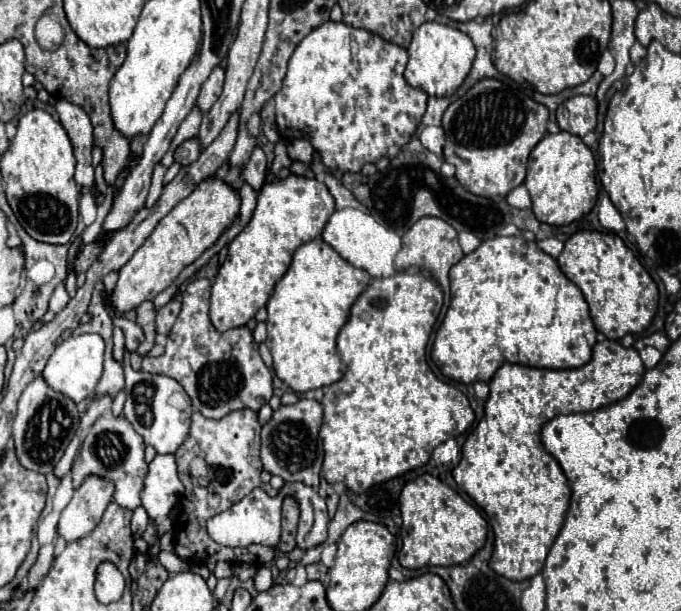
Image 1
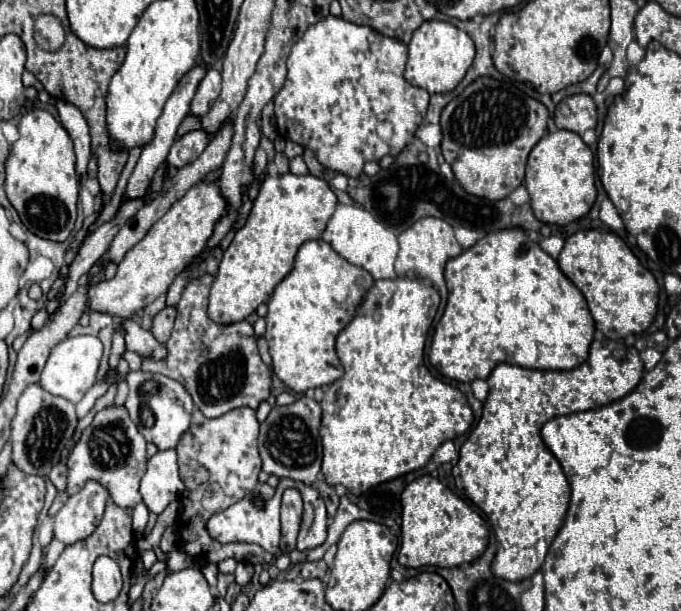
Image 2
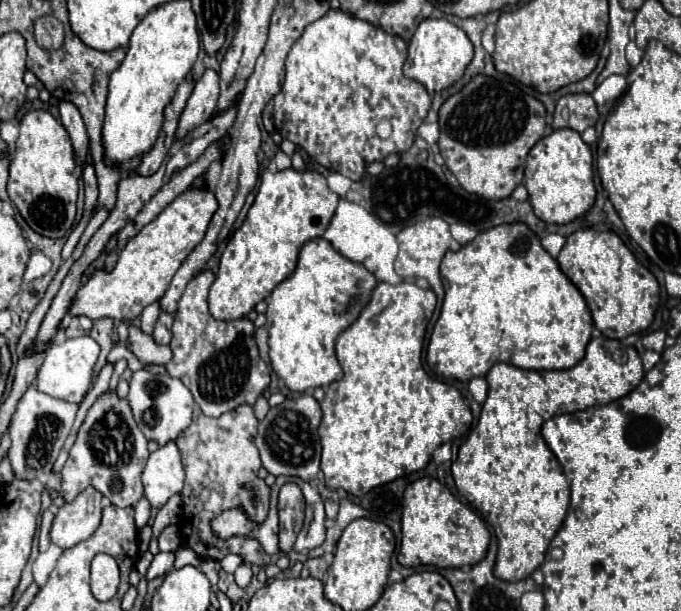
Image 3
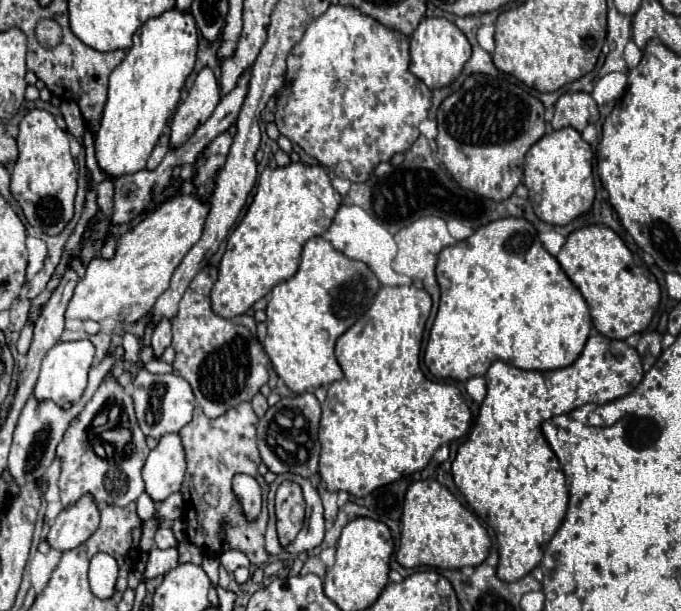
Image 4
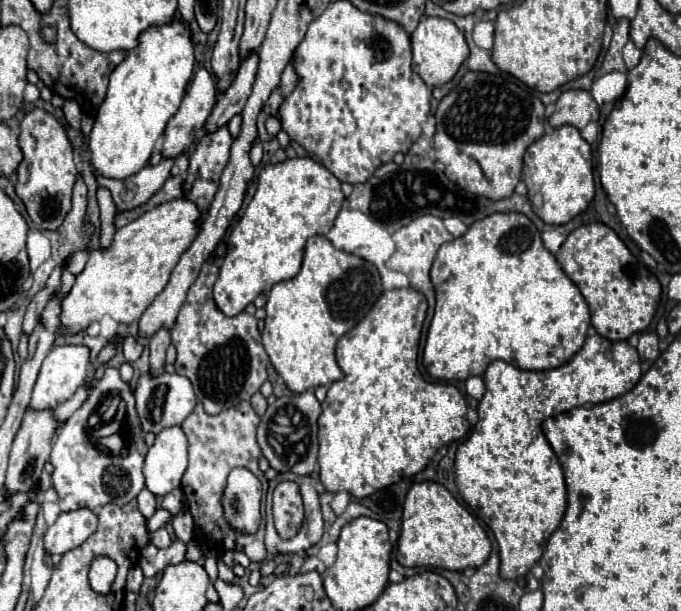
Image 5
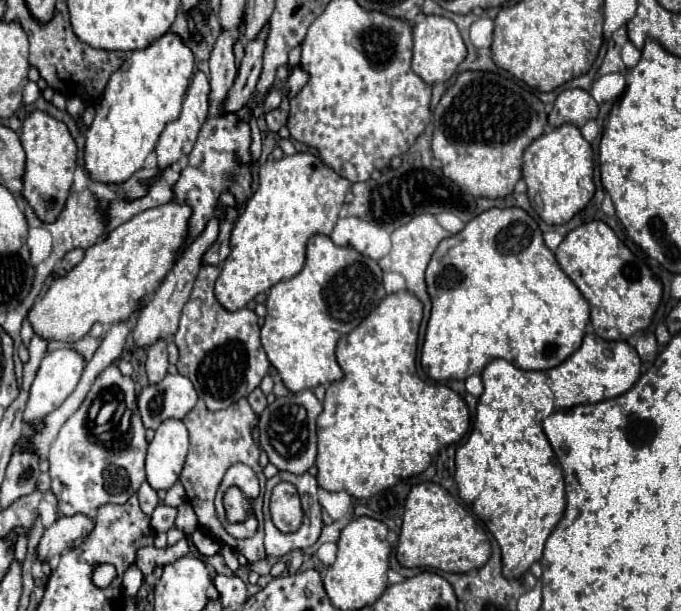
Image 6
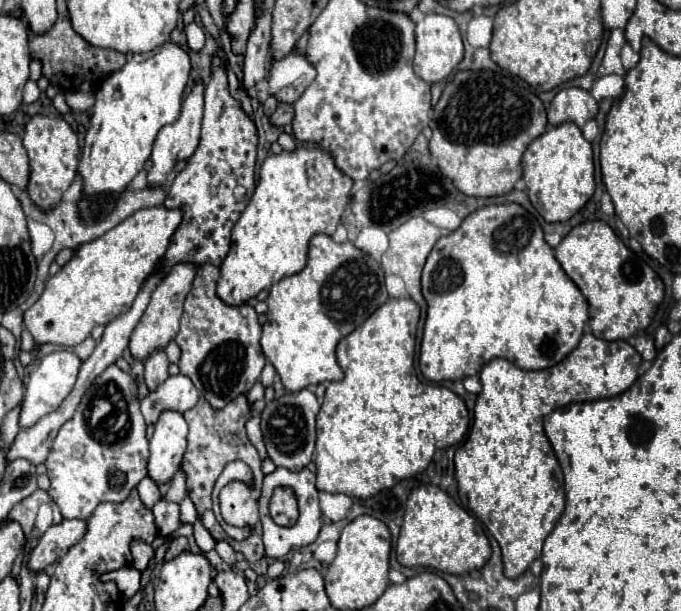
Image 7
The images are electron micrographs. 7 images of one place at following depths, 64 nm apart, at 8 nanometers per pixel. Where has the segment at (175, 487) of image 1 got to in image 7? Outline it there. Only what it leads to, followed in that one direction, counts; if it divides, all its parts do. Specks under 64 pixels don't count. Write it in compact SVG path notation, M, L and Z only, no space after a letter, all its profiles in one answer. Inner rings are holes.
M164 412L150 440L148 476L160 486L174 478L186 452L188 426L180 412Z

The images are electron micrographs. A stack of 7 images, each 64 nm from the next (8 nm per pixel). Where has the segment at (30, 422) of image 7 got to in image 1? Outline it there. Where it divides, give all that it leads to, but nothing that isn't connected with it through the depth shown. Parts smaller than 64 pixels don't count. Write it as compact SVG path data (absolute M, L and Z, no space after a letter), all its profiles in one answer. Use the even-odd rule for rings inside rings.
M82 334L82 336L70 336L64 340L54 354L48 358L48 364L44 368L44 380L48 386L52 386L56 392L66 394L74 402L82 402L84 398L94 394L96 384L100 382L104 370L104 340L100 334Z

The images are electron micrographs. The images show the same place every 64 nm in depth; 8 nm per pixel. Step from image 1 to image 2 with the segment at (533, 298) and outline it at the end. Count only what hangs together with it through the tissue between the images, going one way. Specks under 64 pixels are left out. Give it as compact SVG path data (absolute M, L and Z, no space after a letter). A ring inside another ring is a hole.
M500 230L484 236L458 258L450 260L444 276L450 296L444 316L434 330L428 354L430 364L436 366L442 376L458 382L472 382L476 378L486 380L502 362L536 370L572 370L588 358L594 340L594 320L586 300L560 272L558 262L536 242L528 240L524 230Z

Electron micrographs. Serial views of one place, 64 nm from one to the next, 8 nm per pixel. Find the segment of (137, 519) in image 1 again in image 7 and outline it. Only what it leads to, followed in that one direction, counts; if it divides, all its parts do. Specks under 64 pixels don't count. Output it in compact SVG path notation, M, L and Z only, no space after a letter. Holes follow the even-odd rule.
M146 476L140 484L138 484L138 494L140 494L140 500L146 508L152 508L158 500L160 500L160 492L158 492L158 486Z

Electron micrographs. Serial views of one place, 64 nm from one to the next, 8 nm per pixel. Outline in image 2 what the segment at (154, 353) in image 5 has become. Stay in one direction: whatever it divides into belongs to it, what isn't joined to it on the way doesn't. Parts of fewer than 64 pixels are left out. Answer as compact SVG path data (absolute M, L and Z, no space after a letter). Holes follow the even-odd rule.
M166 306L164 310L160 310L156 316L154 316L154 324L152 324L152 334L158 342L166 342L170 332L172 332L172 326L174 326L174 318L176 318L176 308L174 306Z

